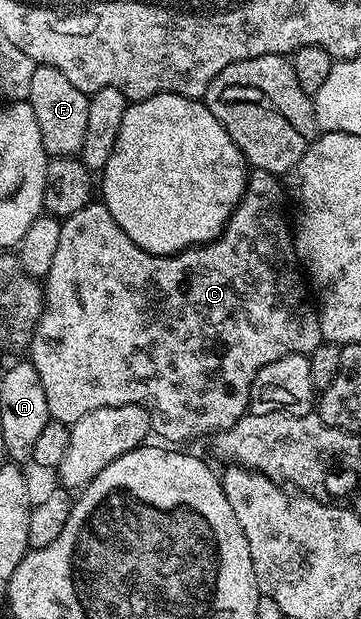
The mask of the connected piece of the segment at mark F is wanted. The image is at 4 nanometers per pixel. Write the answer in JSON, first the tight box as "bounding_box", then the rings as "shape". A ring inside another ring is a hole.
{"bounding_box":[28,64,89,158],"shape":[[[40,64],[34,65],[31,76],[31,92],[28,99],[39,120],[39,136],[43,136],[43,148],[46,154],[54,158],[72,158],[80,155],[83,140],[87,140],[87,108],[89,95],[83,93],[59,68]]]}

